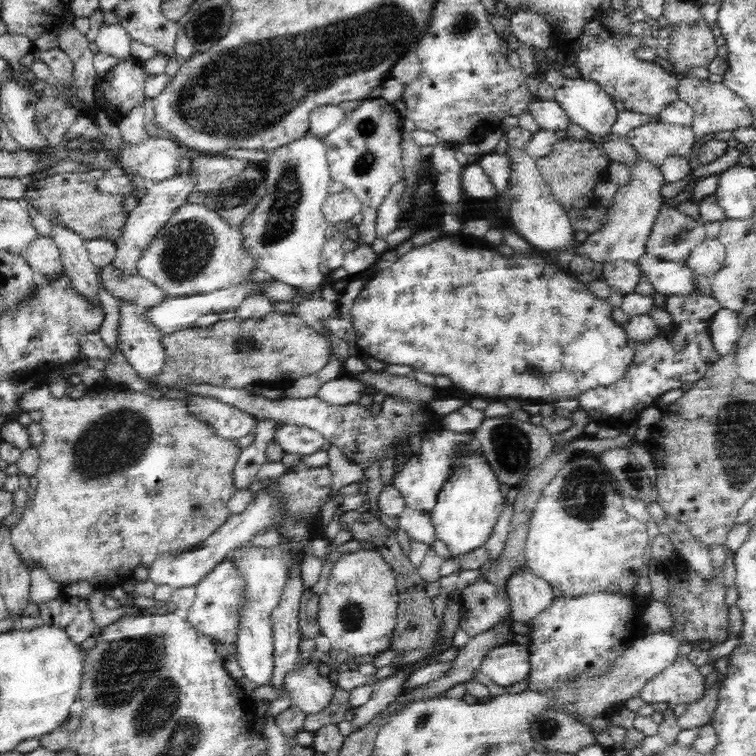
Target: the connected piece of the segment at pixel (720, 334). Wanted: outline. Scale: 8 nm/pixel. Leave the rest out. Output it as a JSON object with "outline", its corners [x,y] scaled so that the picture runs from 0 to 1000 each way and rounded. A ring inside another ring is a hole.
{"outline":[[[952,406],[952,410],[942,421],[940,451],[952,472],[972,466],[975,462],[975,451],[981,439],[975,423],[976,415],[978,413],[968,413]]]}

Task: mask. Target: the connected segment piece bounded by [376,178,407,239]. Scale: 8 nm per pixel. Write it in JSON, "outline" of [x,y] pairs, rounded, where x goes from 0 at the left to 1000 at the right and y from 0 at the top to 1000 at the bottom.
{"outline":[[[537,237],[526,239],[519,246],[515,255],[509,259],[508,267],[500,276],[500,286],[497,290],[497,313],[511,315],[516,307],[521,307],[526,300],[528,287],[530,286],[530,276],[528,274],[528,265],[537,250]]]}

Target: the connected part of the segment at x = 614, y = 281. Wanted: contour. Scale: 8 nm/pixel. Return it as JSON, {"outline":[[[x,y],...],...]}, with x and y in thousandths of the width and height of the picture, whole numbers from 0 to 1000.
{"outline":[[[817,344],[798,349],[795,368],[808,381],[819,381],[829,390],[841,384],[841,378],[849,368],[849,358],[843,348]]]}

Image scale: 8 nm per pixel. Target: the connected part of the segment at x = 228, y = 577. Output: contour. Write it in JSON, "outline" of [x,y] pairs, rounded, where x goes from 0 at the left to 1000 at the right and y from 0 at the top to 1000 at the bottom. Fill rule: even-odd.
{"outline":[[[311,741],[291,742],[262,772],[254,802],[245,811],[247,821],[262,836],[276,841],[284,851],[310,851],[316,839],[316,810],[325,796],[325,762]]]}

